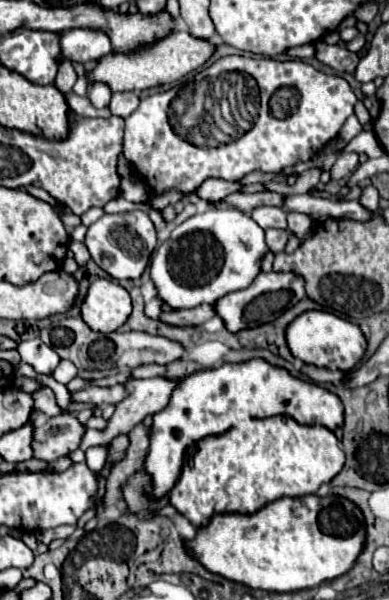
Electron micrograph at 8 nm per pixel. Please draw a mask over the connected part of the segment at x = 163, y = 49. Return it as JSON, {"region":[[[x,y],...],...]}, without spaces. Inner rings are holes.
{"region":[[[177,29],[177,33],[171,33],[169,37],[157,41],[155,45],[145,47],[145,49],[141,49],[137,53],[131,53],[131,55],[109,53],[107,57],[101,57],[97,61],[97,67],[93,69],[93,73],[87,75],[87,79],[89,79],[89,83],[103,81],[113,91],[149,89],[149,87],[157,87],[157,85],[163,85],[163,83],[177,81],[179,77],[199,69],[213,53],[215,53],[215,45],[211,41],[193,37],[185,29]]]}

